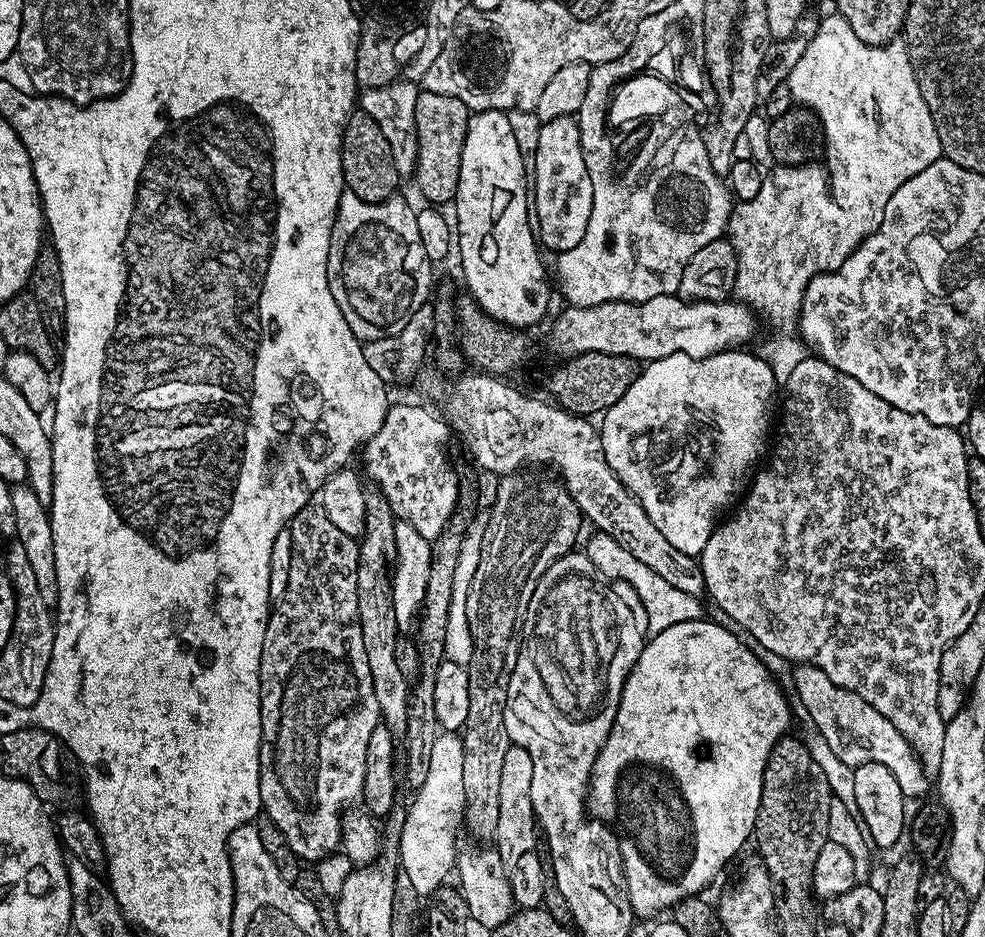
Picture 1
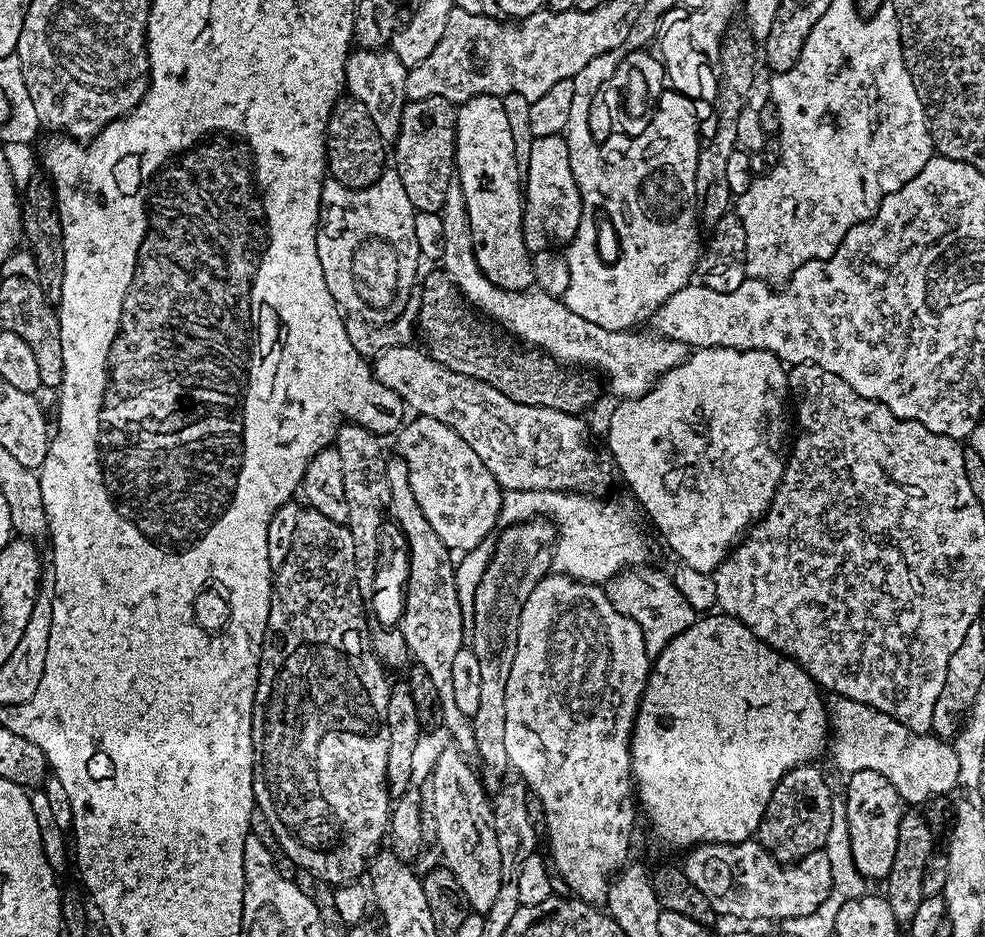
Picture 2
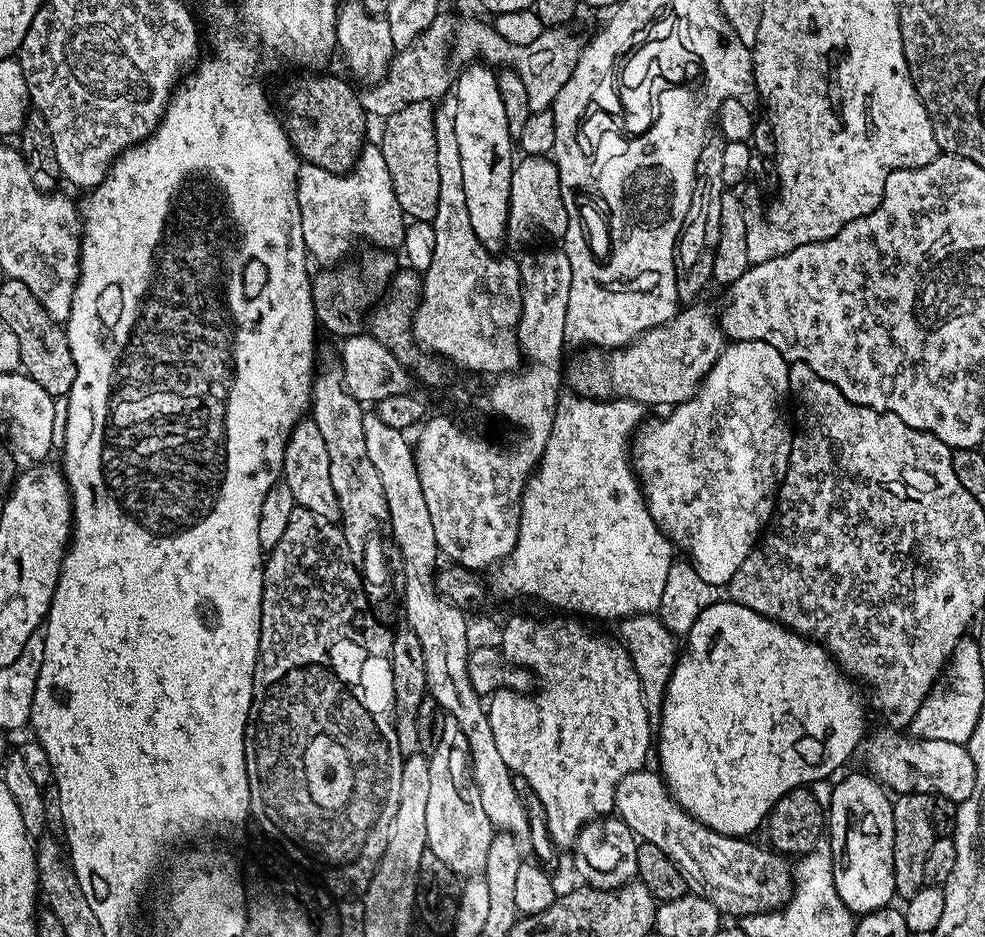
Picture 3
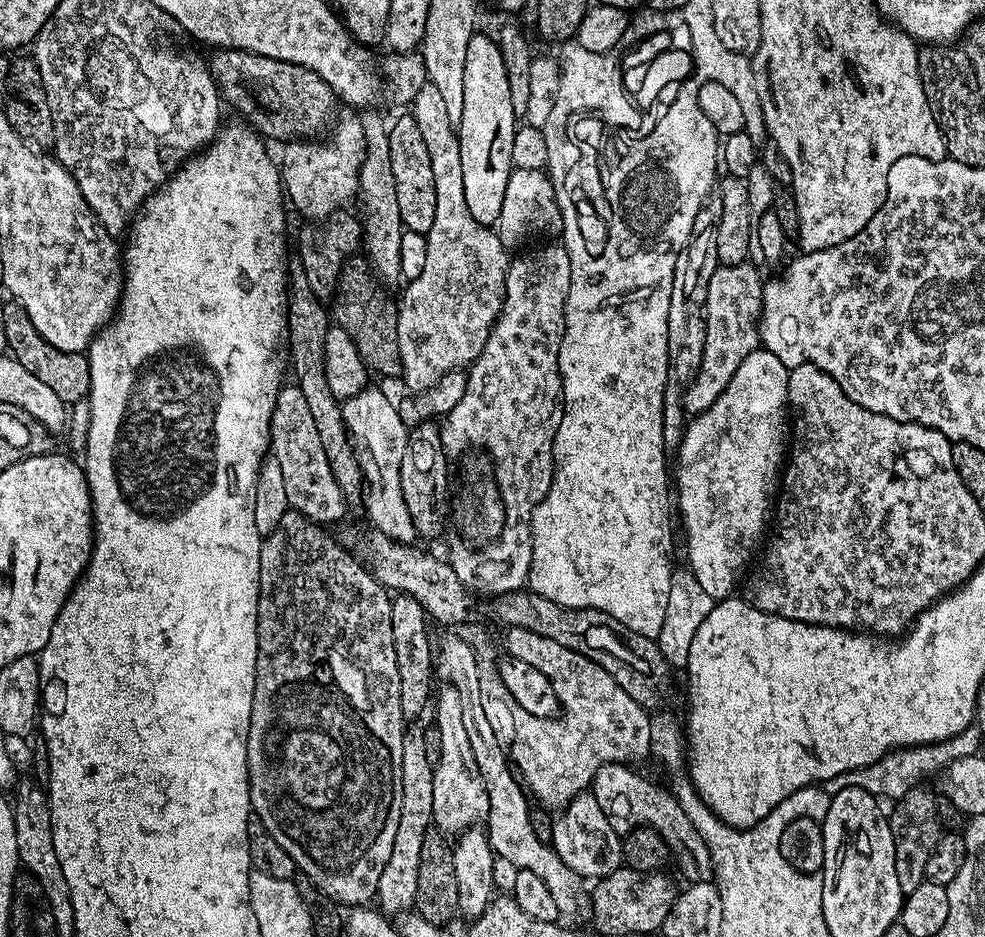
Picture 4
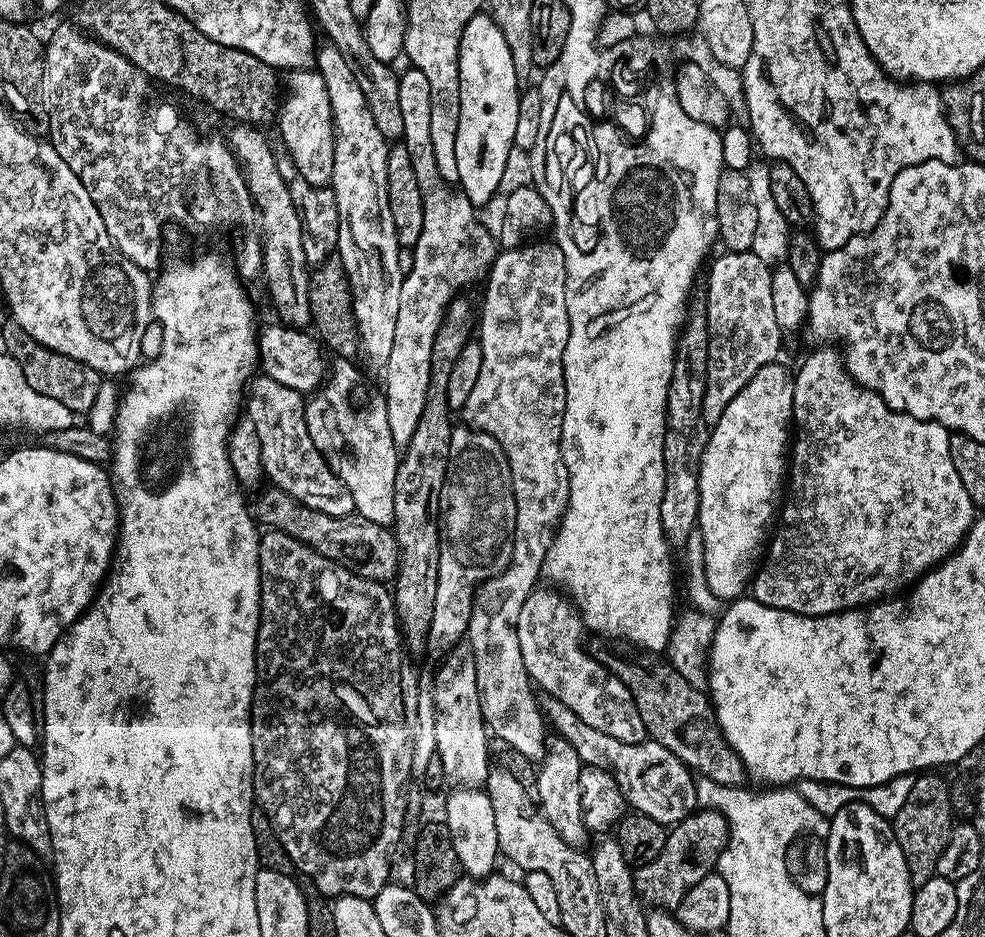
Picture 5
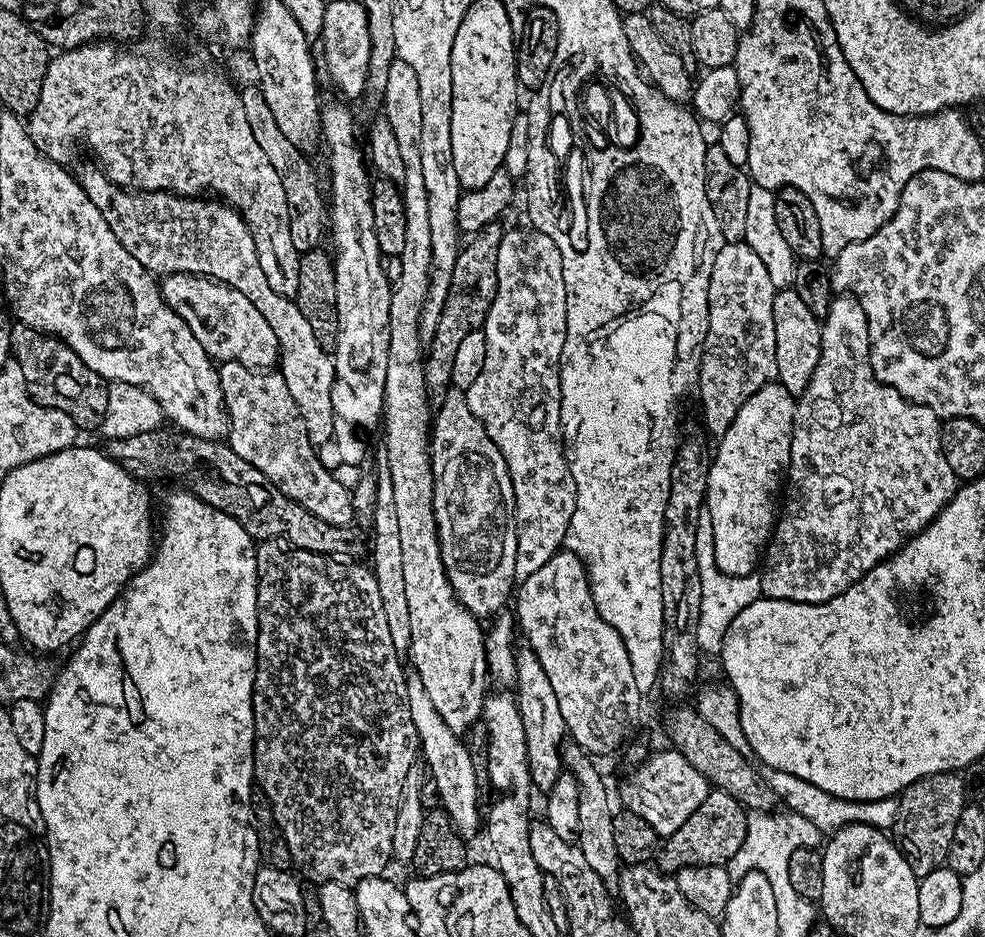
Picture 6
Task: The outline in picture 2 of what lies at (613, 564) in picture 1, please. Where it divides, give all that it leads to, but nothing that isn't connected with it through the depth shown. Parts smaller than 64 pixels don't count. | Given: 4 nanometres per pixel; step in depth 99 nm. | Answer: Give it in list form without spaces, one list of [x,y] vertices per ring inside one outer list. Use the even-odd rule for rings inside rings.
[[[631,568],[619,572],[603,585],[604,593],[609,598],[614,610],[630,618],[642,630],[646,652],[650,658],[660,656],[662,650],[678,634],[696,623],[697,609],[694,609],[686,598],[678,592],[671,577],[658,570]]]

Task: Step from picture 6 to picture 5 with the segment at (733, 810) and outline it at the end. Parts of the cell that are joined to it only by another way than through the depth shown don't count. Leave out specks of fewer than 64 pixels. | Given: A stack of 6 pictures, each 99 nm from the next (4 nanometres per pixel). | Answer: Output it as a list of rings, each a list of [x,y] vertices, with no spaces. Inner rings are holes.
[[[705,808],[691,812],[685,820],[671,825],[666,846],[654,862],[646,862],[635,869],[632,881],[636,894],[645,905],[656,910],[675,910],[682,898],[702,878],[716,872],[716,863],[728,841],[728,823],[715,808]]]

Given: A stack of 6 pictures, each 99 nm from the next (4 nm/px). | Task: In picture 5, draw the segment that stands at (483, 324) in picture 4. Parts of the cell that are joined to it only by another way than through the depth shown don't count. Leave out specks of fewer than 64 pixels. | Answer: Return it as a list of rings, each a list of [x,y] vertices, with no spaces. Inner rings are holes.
[[[411,66],[399,73],[398,110],[402,110],[404,134],[402,143],[408,149],[414,174],[422,190],[422,234],[413,254],[413,269],[404,276],[399,299],[398,324],[395,327],[394,346],[389,362],[382,371],[382,395],[388,402],[390,434],[394,434],[397,449],[403,450],[414,438],[422,406],[426,402],[426,386],[430,386],[430,352],[434,338],[453,298],[465,291],[467,284],[485,279],[492,261],[498,255],[498,244],[488,228],[476,217],[477,209],[459,190],[451,192],[440,179],[438,162],[434,162],[434,146],[430,146],[430,82],[422,70]]]

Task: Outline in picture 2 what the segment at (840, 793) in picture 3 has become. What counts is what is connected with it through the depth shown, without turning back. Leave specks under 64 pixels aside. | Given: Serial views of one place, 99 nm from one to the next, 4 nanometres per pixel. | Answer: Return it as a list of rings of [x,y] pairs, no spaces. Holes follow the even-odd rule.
[[[858,770],[847,777],[848,793],[842,796],[846,806],[846,822],[850,830],[852,867],[872,880],[883,881],[890,874],[894,862],[894,846],[898,846],[898,822],[902,815],[902,801],[898,790],[874,770]]]

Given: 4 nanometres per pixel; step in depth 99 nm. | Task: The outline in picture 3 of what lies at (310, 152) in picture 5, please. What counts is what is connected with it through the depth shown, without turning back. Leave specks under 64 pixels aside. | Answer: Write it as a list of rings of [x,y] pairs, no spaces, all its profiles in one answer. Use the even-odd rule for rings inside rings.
[[[365,143],[364,148],[360,152],[360,157],[356,160],[356,165],[352,167],[350,172],[338,173],[330,170],[322,170],[313,164],[304,164],[300,169],[300,177],[296,179],[296,197],[298,198],[298,206],[300,207],[300,217],[302,218],[302,238],[304,239],[304,249],[307,250],[309,257],[313,261],[317,260],[320,266],[336,266],[341,263],[339,261],[352,248],[352,239],[369,240],[372,244],[377,244],[380,248],[396,248],[399,249],[404,242],[404,230],[406,225],[406,217],[402,206],[398,206],[398,197],[394,194],[394,182],[390,182],[390,170],[386,170],[386,158],[382,158],[382,150],[379,143]]]

